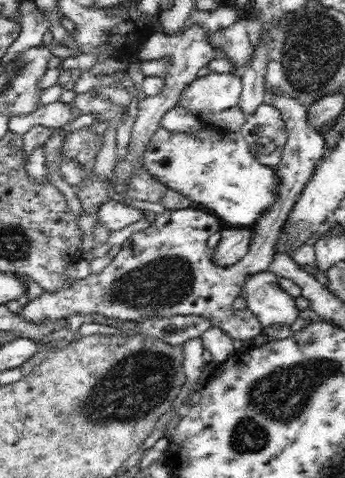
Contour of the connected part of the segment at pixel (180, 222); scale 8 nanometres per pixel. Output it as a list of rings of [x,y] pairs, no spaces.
[[[274,93],[272,94],[272,105],[276,109],[279,110],[280,114],[282,115],[283,121],[285,122],[286,128],[287,128],[287,139],[286,144],[283,146],[282,149],[282,158],[280,159],[280,162],[276,166],[276,177],[278,177],[278,194],[275,198],[274,202],[270,205],[270,208],[266,209],[266,212],[264,215],[262,215],[253,225],[252,225],[252,240],[249,246],[249,251],[243,256],[243,259],[238,261],[236,264],[232,266],[216,266],[212,261],[210,257],[209,248],[207,247],[207,240],[211,235],[213,235],[215,232],[218,232],[220,230],[220,218],[217,215],[214,215],[212,212],[209,212],[208,210],[205,210],[203,207],[197,207],[197,206],[190,206],[188,208],[180,209],[180,210],[168,210],[166,209],[164,213],[156,214],[156,218],[150,226],[144,230],[134,232],[132,235],[129,236],[129,238],[122,244],[121,250],[118,252],[118,254],[114,257],[114,259],[111,261],[111,263],[106,266],[103,271],[100,274],[94,274],[90,272],[90,274],[84,278],[84,279],[78,279],[76,281],[70,282],[70,286],[68,288],[62,288],[62,290],[55,292],[55,291],[44,291],[44,293],[41,296],[38,296],[38,298],[34,298],[34,300],[29,300],[28,304],[18,312],[18,315],[22,317],[23,326],[24,327],[38,327],[39,324],[42,324],[42,321],[44,319],[54,319],[54,320],[61,320],[62,318],[66,319],[66,317],[71,313],[80,312],[85,316],[88,316],[88,314],[96,312],[104,315],[108,318],[114,318],[116,320],[120,320],[120,322],[126,322],[126,320],[133,320],[134,322],[142,322],[145,318],[154,317],[154,315],[158,315],[159,317],[169,317],[174,315],[184,315],[188,316],[191,314],[197,314],[198,316],[203,316],[204,318],[207,318],[214,327],[222,329],[224,333],[228,333],[228,336],[231,336],[233,339],[238,340],[247,340],[250,338],[254,338],[257,334],[260,334],[263,330],[263,327],[261,326],[261,322],[258,320],[258,317],[250,311],[250,309],[246,308],[244,310],[236,310],[234,309],[234,300],[236,300],[236,296],[240,296],[242,292],[242,288],[245,288],[246,280],[250,279],[250,276],[255,276],[258,274],[261,274],[262,272],[266,272],[269,270],[269,266],[271,265],[271,260],[273,259],[273,256],[275,255],[275,249],[278,237],[280,237],[286,229],[286,222],[288,220],[288,217],[290,216],[290,212],[292,212],[292,208],[294,208],[294,204],[297,204],[298,196],[301,195],[302,190],[306,188],[306,185],[309,184],[310,180],[314,176],[314,172],[316,172],[316,166],[320,161],[320,158],[322,156],[325,156],[326,153],[326,146],[325,146],[325,140],[322,136],[322,133],[318,131],[318,129],[314,128],[314,125],[310,125],[308,123],[308,113],[309,108],[306,104],[303,104],[298,98],[291,98],[290,96],[287,96],[286,94],[278,94]]]

